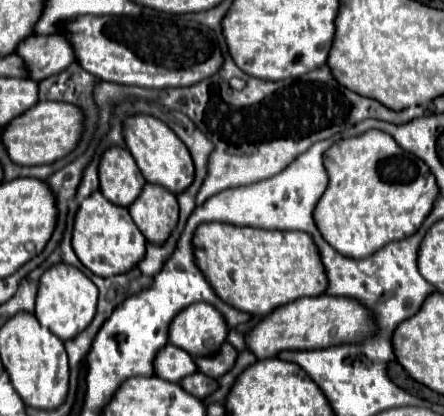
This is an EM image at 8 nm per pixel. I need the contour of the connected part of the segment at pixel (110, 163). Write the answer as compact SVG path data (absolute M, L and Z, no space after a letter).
M110 148L104 152L100 162L100 190L106 200L130 208L144 184L146 180L128 150Z

